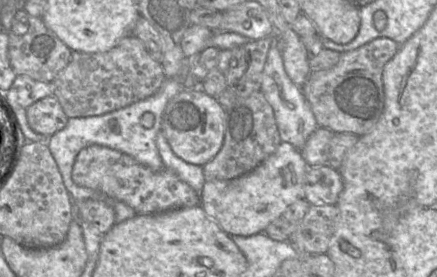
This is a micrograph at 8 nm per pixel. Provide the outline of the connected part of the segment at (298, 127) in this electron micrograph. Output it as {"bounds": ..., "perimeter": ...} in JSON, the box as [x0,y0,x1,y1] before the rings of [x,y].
{"bounds":[260,28,318,150],"perimeter":[[[275,28],[270,37],[272,37],[272,44],[263,69],[260,92],[263,93],[273,108],[281,141],[288,142],[300,150],[305,145],[309,136],[318,128],[318,123],[301,88],[292,82],[284,69],[283,56],[277,48],[275,41],[276,38],[281,36]]]}

